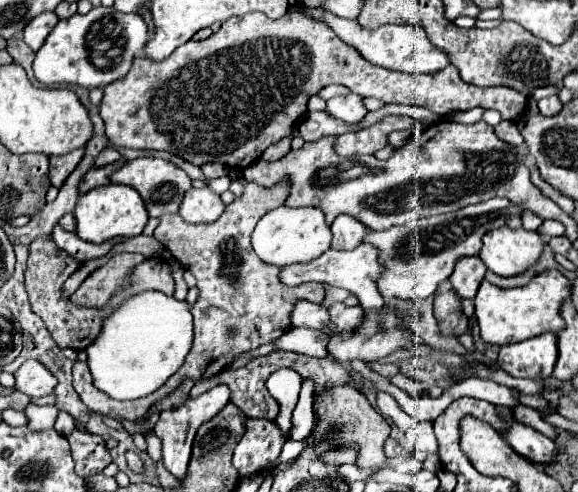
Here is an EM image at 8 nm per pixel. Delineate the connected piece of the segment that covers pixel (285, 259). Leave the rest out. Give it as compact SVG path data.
M282 205L278 209L268 211L252 231L252 247L254 247L256 255L264 263L278 265L278 267L316 259L330 247L330 243L332 243L332 231L326 225L322 211L318 211L316 207L294 209L294 207Z

